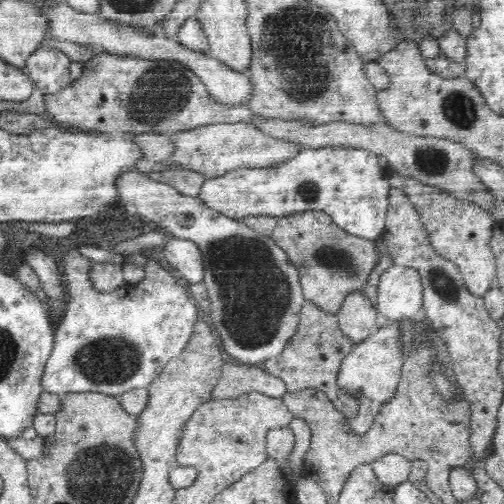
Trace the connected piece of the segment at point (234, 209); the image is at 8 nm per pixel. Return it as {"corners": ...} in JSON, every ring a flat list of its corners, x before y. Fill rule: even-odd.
{"corners":[[302,148,294,158,268,168,240,167,219,177,205,179,198,198,212,210,234,220,248,216,290,216,300,212,322,211,329,214,334,224,348,232,373,241,385,233,385,216,389,207,389,172,380,168,377,155,361,148]]}

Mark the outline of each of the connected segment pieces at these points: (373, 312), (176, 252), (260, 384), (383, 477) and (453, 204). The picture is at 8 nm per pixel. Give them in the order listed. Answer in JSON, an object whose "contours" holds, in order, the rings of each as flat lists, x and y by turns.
{"contours":[[[360,290,346,296,336,315,340,331,355,344,374,334,376,318,380,314]],[[182,238,168,239,159,250,162,259,168,262,170,269,189,283,196,284,204,280,204,267,197,244]],[[225,362,221,377,211,392,212,399,229,399,249,392,282,398,287,393,285,382,264,370,260,364,247,365]],[[388,452,376,458,371,465,378,481,392,489,408,481,408,475,412,470,412,461,395,452]],[[448,193,408,194,409,200,416,207,424,230,428,231,430,245,438,255,452,261,460,269,464,284,476,296,487,294,496,285,497,264,489,247,493,226,497,220,491,213,482,210,467,200,458,200]]]}

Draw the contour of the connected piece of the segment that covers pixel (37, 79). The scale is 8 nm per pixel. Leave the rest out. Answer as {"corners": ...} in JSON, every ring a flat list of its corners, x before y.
{"corners":[[41,47,32,53,28,58,24,71,28,74,30,81,34,84,34,87,40,89,44,95,60,92,64,88,67,88,71,83,69,67,72,60,67,54,62,53,60,50,43,50]]}

